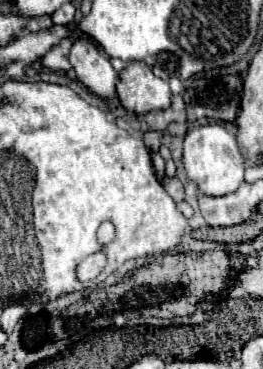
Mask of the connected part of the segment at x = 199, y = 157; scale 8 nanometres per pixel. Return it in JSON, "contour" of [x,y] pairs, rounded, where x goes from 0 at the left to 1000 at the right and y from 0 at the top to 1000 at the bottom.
{"contour":[[[840,336],[749,341],[749,347],[711,358],[703,401],[696,401],[696,444],[703,444],[711,482],[779,531],[878,526],[924,493],[932,444],[924,444],[924,423],[909,412],[909,401],[901,401],[901,379]]]}

